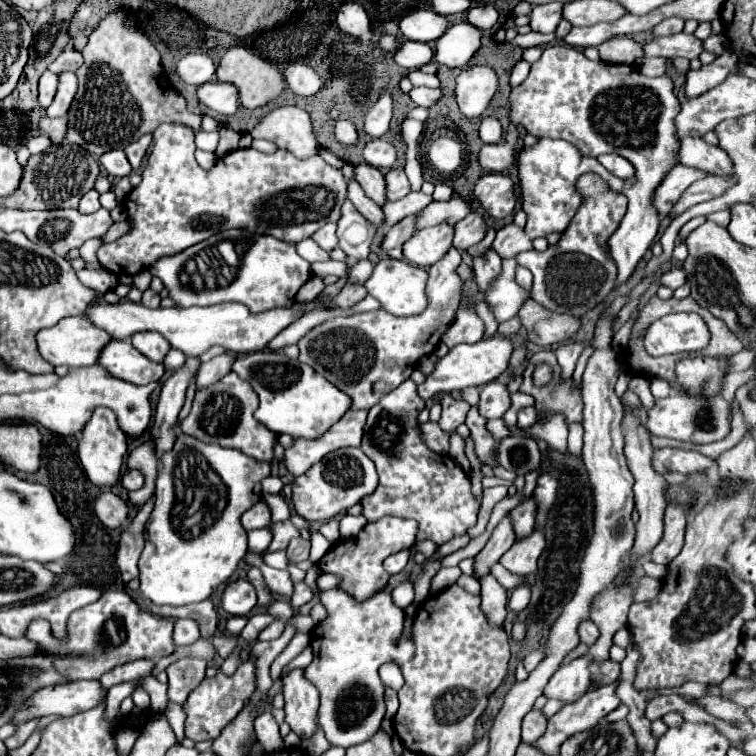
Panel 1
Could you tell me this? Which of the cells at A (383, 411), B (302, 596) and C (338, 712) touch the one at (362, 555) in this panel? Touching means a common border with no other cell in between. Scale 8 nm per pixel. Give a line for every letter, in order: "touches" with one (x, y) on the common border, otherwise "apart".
A: touches (401, 518)
B: apart
C: touches (355, 599)

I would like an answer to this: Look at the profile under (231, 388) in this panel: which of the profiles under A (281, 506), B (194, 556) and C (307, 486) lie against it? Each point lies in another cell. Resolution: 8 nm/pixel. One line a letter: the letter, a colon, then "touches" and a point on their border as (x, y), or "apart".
A: apart
B: touches (224, 447)
C: apart

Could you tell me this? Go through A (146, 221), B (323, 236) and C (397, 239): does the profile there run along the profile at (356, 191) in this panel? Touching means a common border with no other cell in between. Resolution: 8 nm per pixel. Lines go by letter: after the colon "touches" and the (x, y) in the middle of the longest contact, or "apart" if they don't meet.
A: touches (346, 188)
B: apart
C: touches (383, 237)

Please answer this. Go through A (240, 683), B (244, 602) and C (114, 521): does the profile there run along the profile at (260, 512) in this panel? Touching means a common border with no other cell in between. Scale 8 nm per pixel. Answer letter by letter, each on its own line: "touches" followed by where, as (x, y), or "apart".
A: apart
B: apart
C: apart

